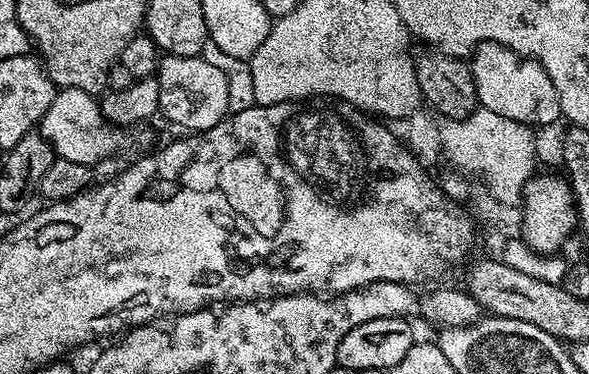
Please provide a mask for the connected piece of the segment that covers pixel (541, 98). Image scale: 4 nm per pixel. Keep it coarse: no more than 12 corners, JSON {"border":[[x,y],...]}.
{"border":[[489,40],[468,63],[479,105],[531,126],[562,107],[538,61]]}

